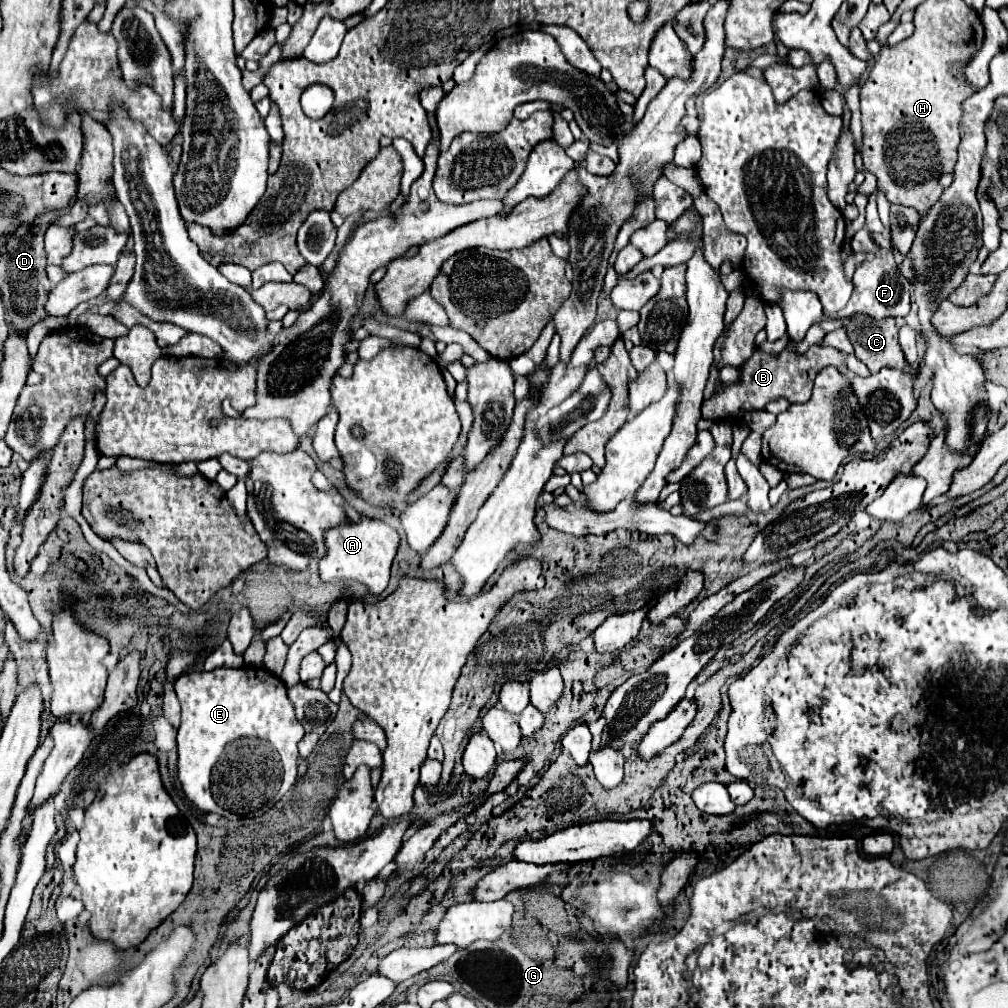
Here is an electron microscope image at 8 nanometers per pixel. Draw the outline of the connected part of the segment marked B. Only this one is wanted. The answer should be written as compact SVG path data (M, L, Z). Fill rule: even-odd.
M812 345L806 353L796 355L792 347L786 347L786 351L780 357L770 357L762 353L760 349L754 351L752 359L740 367L740 381L736 385L722 387L722 391L716 397L710 397L704 401L704 417L706 419L724 419L730 423L742 423L742 417L750 409L764 409L764 405L770 399L786 397L790 403L806 403L812 395L812 381L814 373L826 365L842 365L846 359L844 353L838 353L836 349L826 349L820 345Z

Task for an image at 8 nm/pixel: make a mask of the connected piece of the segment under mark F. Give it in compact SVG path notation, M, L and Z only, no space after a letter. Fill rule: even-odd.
M894 253L876 255L860 263L854 271L854 291L848 305L839 312L829 314L828 318L843 319L852 313L866 313L874 319L906 317L910 311L910 281L900 273L900 269L894 263Z

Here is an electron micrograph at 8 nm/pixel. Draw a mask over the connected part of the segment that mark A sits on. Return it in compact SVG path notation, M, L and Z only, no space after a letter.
M366 515L358 517L360 521L352 521L348 525L340 525L334 529L328 529L324 533L324 543L326 543L326 557L320 559L320 579L330 583L330 581L360 581L364 583L372 593L380 595L386 591L388 581L390 581L390 567L396 557L398 545L400 545L400 535L396 529L382 521L374 521Z

